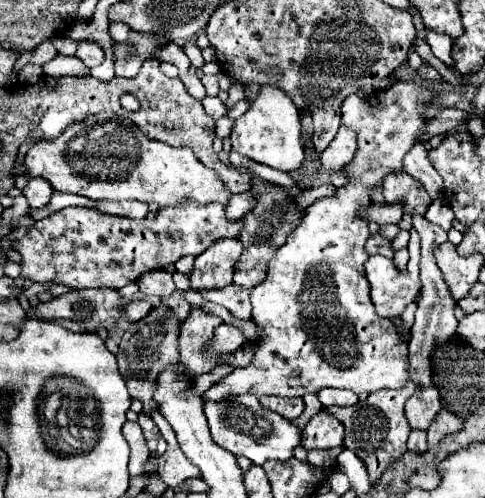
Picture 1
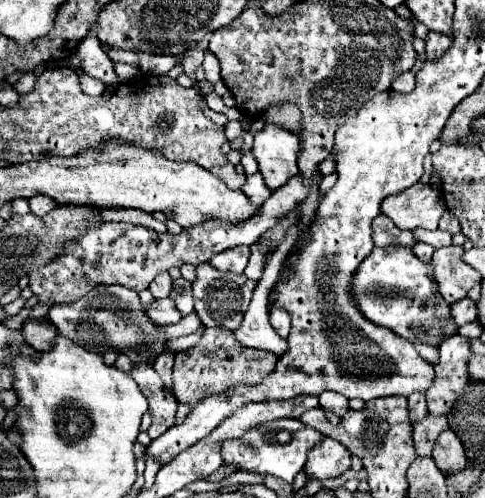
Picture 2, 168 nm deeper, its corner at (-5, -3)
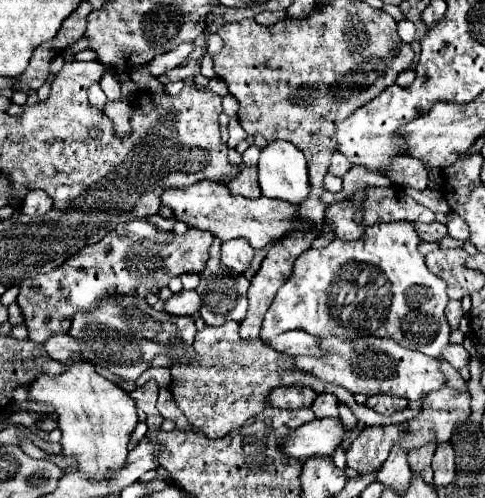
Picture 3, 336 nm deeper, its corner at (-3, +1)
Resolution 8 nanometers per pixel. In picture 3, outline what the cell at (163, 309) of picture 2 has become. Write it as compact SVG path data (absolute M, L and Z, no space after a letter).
M181 290L163 302L163 310L173 316L191 316L199 310L199 294L195 290Z

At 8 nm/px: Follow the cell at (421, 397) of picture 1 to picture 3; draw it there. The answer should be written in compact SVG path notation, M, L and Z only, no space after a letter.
M431 440L421 448L413 448L409 458L411 458L411 470L419 470L419 474L423 474L423 478L427 478L429 482L433 480L433 470L431 470L431 458L433 452L437 448L437 442Z

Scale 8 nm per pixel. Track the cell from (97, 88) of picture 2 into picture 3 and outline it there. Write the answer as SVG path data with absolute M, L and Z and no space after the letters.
M99 82L91 84L91 86L89 86L89 90L87 90L87 94L89 94L89 100L91 100L91 104L93 104L93 106L97 106L97 108L103 108L103 106L105 106L107 96L103 94L103 90L101 90Z

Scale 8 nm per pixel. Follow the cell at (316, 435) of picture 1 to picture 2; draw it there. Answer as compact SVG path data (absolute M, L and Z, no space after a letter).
M323 436L323 442L309 452L305 464L307 476L319 482L339 478L349 468L351 468L351 452L343 444L327 436Z

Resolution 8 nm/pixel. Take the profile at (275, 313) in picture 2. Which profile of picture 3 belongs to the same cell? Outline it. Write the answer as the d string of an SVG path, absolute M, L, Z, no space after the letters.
M385 222L365 228L365 234L355 242L341 242L335 238L325 248L309 248L295 260L291 276L279 288L273 304L269 306L263 318L261 338L269 342L277 334L295 328L307 330L313 336L383 336L393 338L409 350L419 350L433 358L441 356L441 352L451 344L451 326L445 318L445 306L449 304L449 296L445 292L447 286L439 276L427 270L417 244L419 238L413 222Z

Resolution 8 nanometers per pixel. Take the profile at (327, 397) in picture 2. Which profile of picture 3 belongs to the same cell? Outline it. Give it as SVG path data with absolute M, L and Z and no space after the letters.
M321 392L319 398L315 398L311 408L317 418L337 418L339 416L339 400L329 392Z

